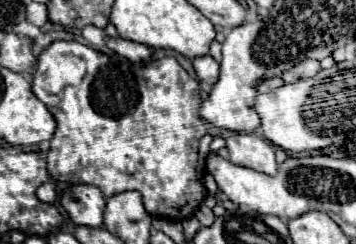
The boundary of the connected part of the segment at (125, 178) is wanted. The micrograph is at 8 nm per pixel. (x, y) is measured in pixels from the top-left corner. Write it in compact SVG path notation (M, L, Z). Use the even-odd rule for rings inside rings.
M56 40L38 56L38 66L32 76L32 92L46 104L58 124L46 156L50 178L68 184L94 184L104 198L136 190L142 194L144 208L150 216L168 220L190 218L206 196L204 182L196 180L200 164L198 142L206 134L204 120L198 114L202 102L198 80L190 78L172 56L146 62L142 64L142 72L138 72L138 80L142 80L142 116L138 116L138 120L106 120L106 116L98 116L94 104L90 104L90 84L94 84L94 76L98 76L106 64L110 64L108 54L96 52L74 40Z

